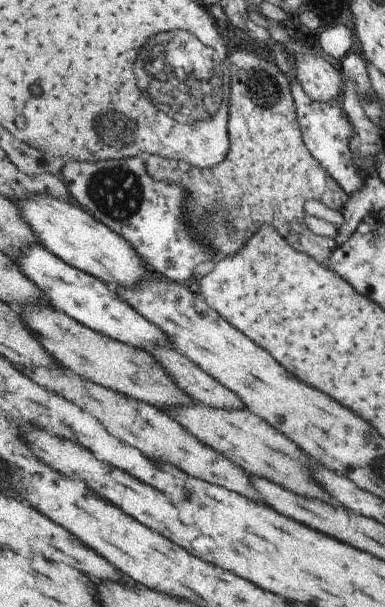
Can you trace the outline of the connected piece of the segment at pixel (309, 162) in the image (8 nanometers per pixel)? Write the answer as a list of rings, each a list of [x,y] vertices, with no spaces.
[[[235,51],[226,58],[230,70],[231,98],[228,119],[228,136],[230,151],[224,161],[211,169],[200,169],[200,175],[206,177],[207,187],[187,187],[187,171],[181,171],[177,159],[167,159],[157,155],[150,155],[145,161],[147,173],[165,183],[179,183],[185,187],[185,205],[183,205],[183,219],[187,229],[195,239],[203,245],[209,245],[217,251],[217,255],[235,255],[247,239],[262,225],[271,225],[282,235],[295,251],[307,253],[320,264],[327,265],[331,253],[337,247],[335,240],[329,236],[320,236],[309,230],[305,224],[305,203],[309,199],[321,201],[329,209],[340,210],[348,200],[343,188],[333,179],[325,168],[311,155],[303,141],[303,134],[298,124],[297,109],[290,90],[290,83],[277,64],[261,59],[261,55],[244,51]]]

